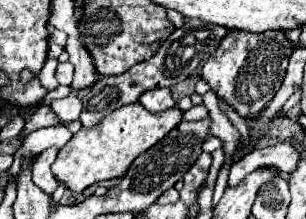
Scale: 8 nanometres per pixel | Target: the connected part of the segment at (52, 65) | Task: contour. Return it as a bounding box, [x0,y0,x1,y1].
[39,59,59,91]

